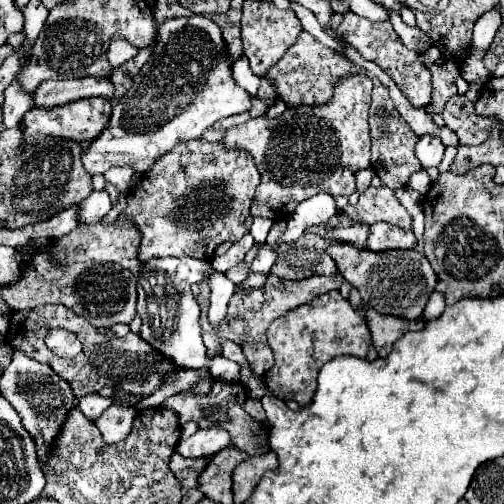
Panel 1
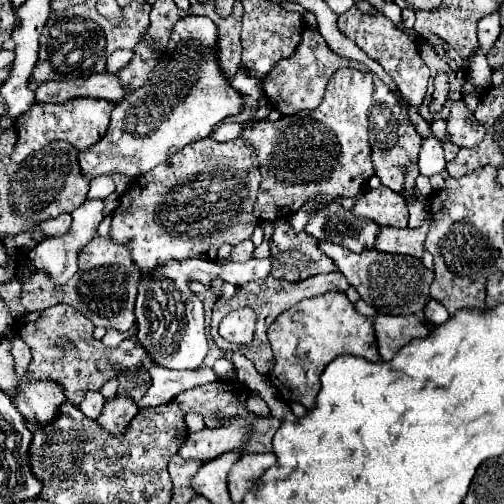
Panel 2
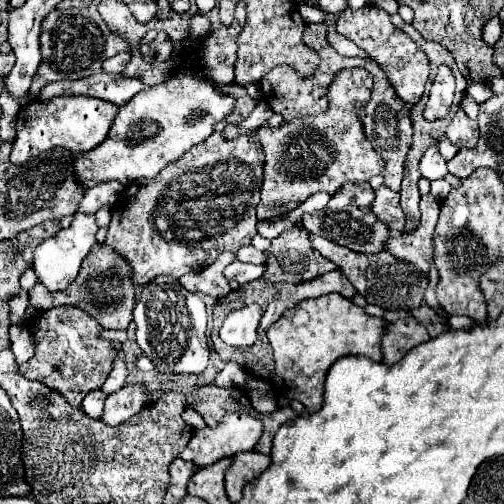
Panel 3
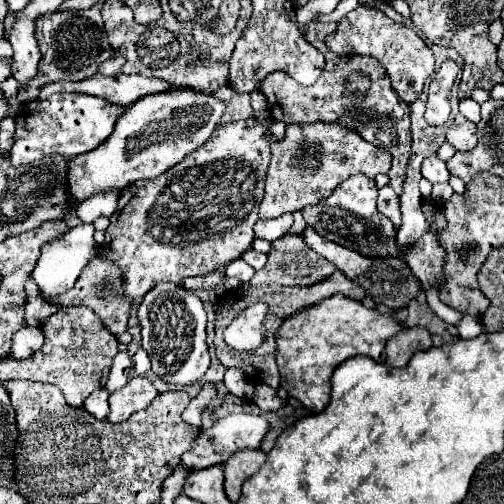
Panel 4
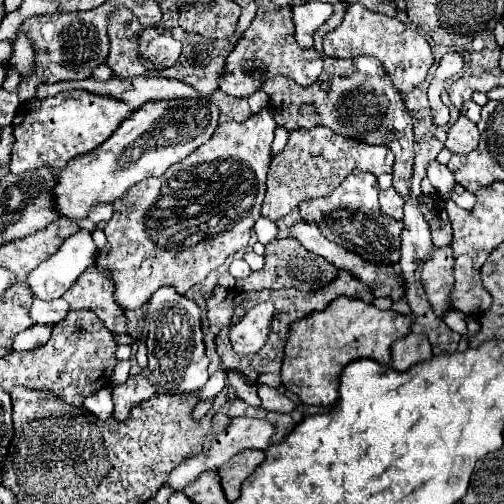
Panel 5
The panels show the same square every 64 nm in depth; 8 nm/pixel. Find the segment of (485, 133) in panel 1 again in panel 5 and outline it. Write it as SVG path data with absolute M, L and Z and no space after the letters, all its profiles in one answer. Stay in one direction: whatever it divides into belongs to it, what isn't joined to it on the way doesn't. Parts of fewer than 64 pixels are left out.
M464 114L454 122L448 130L446 148L452 154L468 154L478 146L478 128L472 120L468 120Z

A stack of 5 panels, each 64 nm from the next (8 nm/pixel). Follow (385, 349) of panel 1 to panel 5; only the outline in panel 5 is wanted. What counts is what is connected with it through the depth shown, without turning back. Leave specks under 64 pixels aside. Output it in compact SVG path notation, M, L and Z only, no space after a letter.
M408 334L396 340L392 346L392 368L398 372L404 372L418 362L430 360L430 356L432 356L432 348L426 336Z

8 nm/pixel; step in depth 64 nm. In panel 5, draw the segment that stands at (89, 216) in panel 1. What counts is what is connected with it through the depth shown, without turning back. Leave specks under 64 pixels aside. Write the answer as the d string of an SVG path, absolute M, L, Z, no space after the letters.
M80 230L80 232L72 234L70 238L66 238L64 244L60 246L60 250L54 256L50 256L46 262L42 262L38 268L34 268L32 274L26 276L26 286L30 288L32 296L36 296L40 300L56 300L76 282L76 278L88 266L94 264L96 254L98 254L98 250L96 250L96 244L92 240L92 234L86 232L86 230Z

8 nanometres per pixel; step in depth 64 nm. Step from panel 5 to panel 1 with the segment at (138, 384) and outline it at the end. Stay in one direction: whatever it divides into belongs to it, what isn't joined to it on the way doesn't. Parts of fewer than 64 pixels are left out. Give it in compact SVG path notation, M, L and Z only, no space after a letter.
M112 404L110 408L106 408L102 412L100 418L94 420L94 424L102 432L106 444L116 444L116 442L124 440L124 436L128 436L134 418L136 418L136 408L134 406Z

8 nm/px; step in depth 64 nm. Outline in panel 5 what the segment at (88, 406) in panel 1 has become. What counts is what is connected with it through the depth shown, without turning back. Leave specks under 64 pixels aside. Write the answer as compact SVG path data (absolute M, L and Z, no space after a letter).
M108 384L108 386L100 388L98 392L94 392L92 396L88 396L88 398L84 400L84 408L90 410L94 416L102 418L102 420L110 418L112 412L114 412L114 404L112 404L112 386Z

